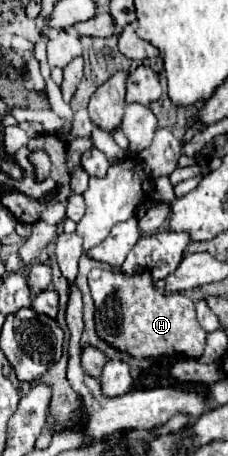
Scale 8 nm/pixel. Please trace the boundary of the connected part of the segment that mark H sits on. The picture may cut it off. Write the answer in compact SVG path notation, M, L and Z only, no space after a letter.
M92 269L88 285L96 305L96 333L114 349L128 353L134 359L156 359L174 353L198 359L204 353L206 331L196 319L194 303L182 293L168 299L152 285L150 275L126 275L118 269Z

